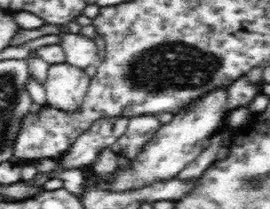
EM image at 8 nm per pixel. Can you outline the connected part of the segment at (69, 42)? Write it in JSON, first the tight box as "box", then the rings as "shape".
{"box":[57,27,98,69],"shape":[[[62,27],[57,37],[61,37],[60,46],[65,53],[65,63],[83,69],[97,64],[98,48],[93,39],[80,34],[71,34],[65,27]]]}

